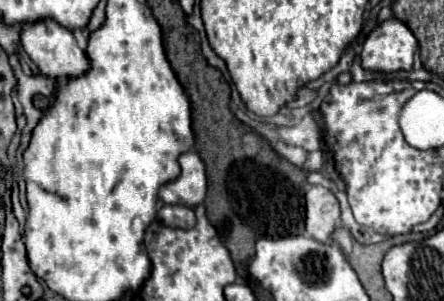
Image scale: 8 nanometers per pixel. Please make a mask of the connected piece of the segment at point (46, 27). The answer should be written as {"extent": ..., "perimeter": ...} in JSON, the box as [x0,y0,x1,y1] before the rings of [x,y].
{"extent":[20,19,90,79],"perimeter":[[[42,19],[36,21],[32,25],[22,25],[20,31],[20,41],[24,51],[30,55],[30,59],[36,63],[38,71],[44,77],[52,77],[52,79],[70,79],[70,77],[80,77],[86,71],[90,71],[90,59],[88,55],[76,45],[74,35],[60,27],[58,23],[54,23],[52,19]]]}

